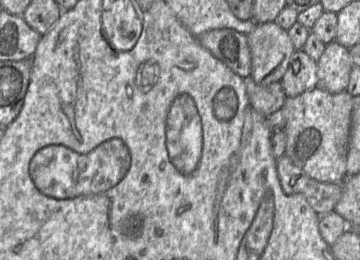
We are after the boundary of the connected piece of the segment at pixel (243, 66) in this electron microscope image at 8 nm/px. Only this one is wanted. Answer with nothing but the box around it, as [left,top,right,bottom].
[195,28,251,78]

